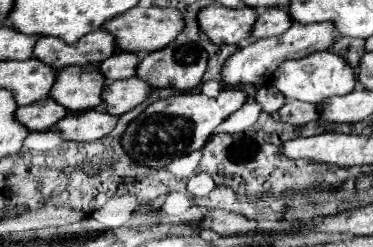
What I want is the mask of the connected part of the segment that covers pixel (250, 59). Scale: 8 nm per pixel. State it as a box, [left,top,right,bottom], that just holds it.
[222,24,340,86]

